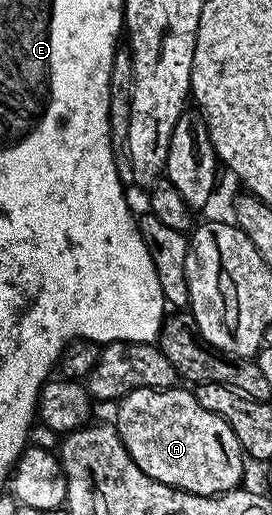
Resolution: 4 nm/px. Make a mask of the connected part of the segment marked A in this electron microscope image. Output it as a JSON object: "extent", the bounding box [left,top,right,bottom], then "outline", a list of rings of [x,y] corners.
{"extent":[113,385,247,498],"outline":[[[178,385],[167,390],[135,389],[125,395],[116,407],[117,419],[114,418],[113,423],[117,435],[123,441],[128,455],[152,480],[209,498],[236,490],[242,484],[240,481],[247,459],[234,430],[217,414],[203,408],[190,388],[187,390]]]}

